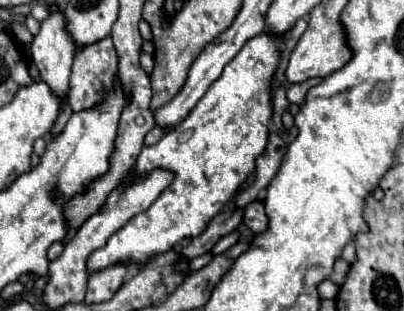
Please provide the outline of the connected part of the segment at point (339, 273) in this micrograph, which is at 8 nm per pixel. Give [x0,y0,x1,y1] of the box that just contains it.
[329,259,349,285]

